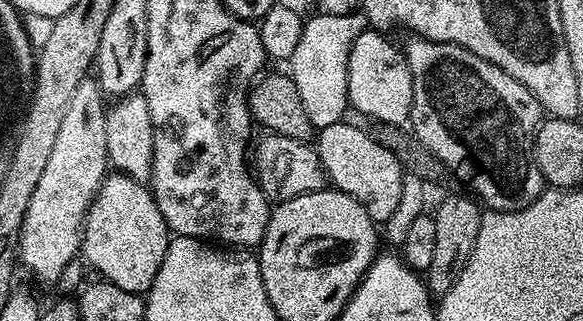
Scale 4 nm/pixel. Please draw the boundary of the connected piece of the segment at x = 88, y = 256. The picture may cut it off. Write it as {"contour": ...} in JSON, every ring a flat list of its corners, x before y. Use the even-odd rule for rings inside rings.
{"contour":[[112,172,105,177,84,217,79,253,103,281,144,296,154,284,154,276,158,276,169,237,168,225,158,212,151,189,139,178]]}

